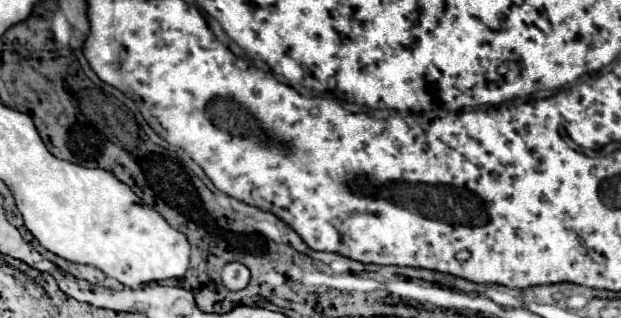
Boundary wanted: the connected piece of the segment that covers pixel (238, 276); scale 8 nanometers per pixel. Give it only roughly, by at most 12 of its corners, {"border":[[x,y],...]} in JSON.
{"border":[[240,262],[227,263],[221,279],[229,291],[249,283],[249,269]]}

